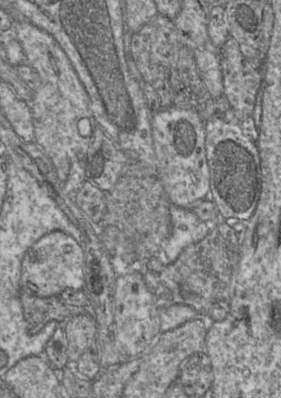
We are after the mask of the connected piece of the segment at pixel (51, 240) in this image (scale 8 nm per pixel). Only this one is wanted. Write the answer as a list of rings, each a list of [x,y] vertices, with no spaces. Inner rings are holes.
[[[53,231],[42,236],[25,253],[21,263],[21,287],[39,297],[58,296],[66,289],[83,290],[85,256],[83,248],[70,235]]]

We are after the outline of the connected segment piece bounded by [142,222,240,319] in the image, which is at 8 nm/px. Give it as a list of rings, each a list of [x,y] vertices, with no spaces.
[[[225,222],[219,223],[201,241],[186,247],[176,261],[164,266],[162,271],[144,269],[146,285],[158,307],[184,304],[206,319],[214,303],[229,302],[232,276],[240,259],[239,234]]]

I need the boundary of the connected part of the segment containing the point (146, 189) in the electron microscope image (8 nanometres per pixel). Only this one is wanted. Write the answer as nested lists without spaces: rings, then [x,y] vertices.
[[[130,161],[122,170],[121,175],[115,186],[105,192],[106,213],[100,223],[96,226],[102,228],[98,236],[100,242],[107,251],[109,257],[120,257],[127,263],[139,260],[148,263],[155,258],[162,244],[171,232],[170,206],[171,202],[164,190],[158,177],[156,168],[147,166],[143,163]]]

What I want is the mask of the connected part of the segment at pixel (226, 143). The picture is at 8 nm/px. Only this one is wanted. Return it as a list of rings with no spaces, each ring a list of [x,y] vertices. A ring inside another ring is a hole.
[[[220,118],[205,120],[205,132],[205,149],[210,179],[209,199],[215,203],[224,219],[248,221],[256,210],[261,194],[261,166],[257,145],[243,133],[239,125],[228,123]]]

